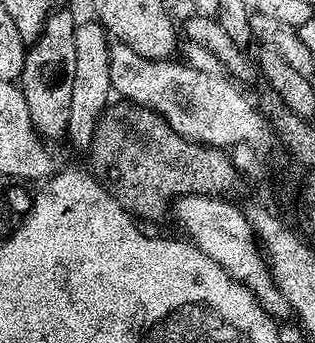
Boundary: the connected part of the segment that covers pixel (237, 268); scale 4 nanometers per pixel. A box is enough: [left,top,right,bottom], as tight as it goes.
[172,194,291,320]

